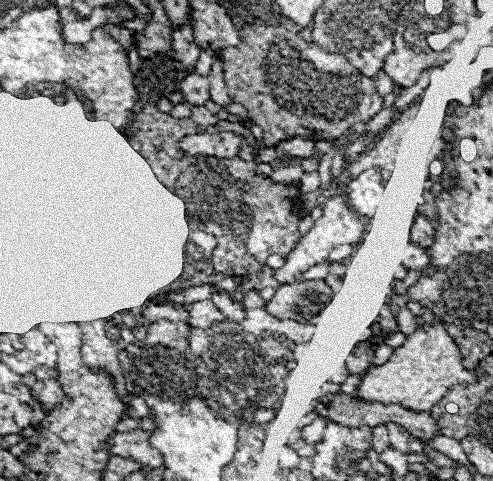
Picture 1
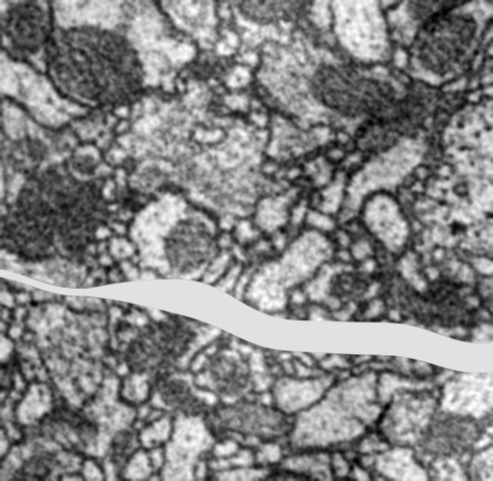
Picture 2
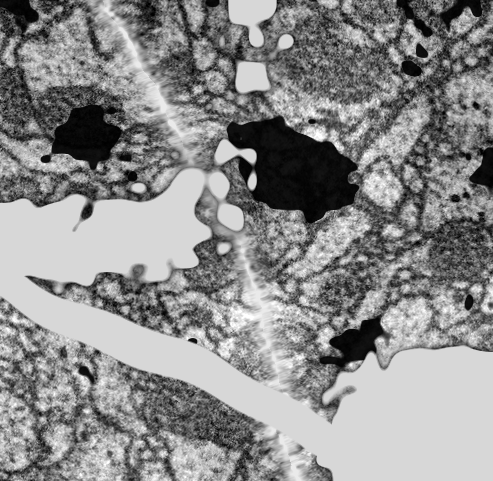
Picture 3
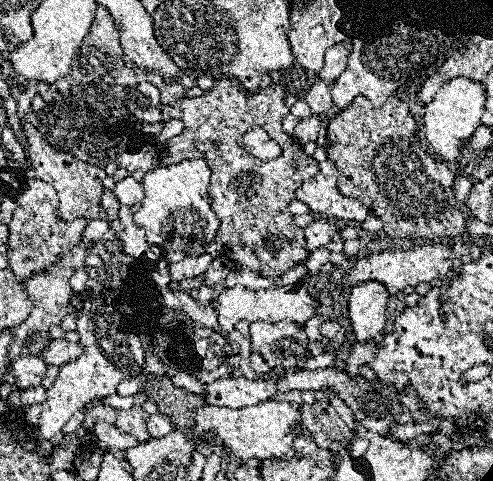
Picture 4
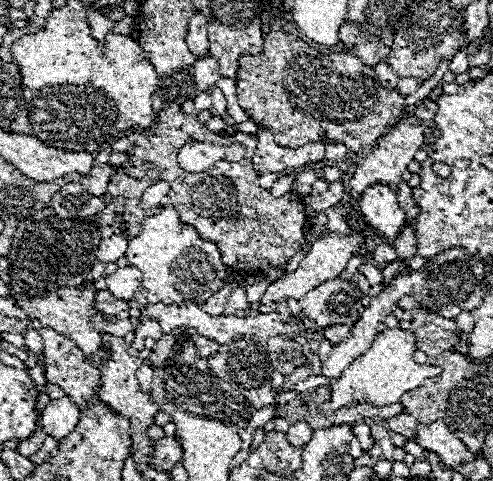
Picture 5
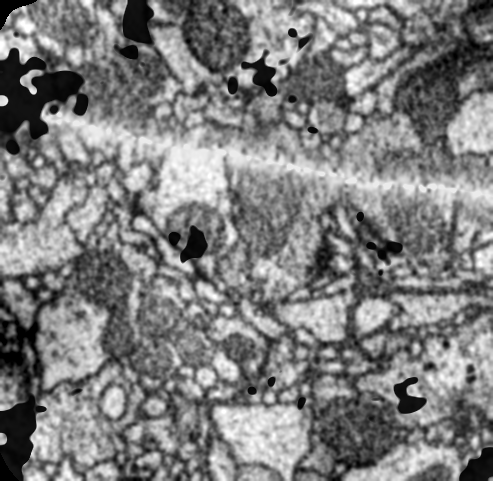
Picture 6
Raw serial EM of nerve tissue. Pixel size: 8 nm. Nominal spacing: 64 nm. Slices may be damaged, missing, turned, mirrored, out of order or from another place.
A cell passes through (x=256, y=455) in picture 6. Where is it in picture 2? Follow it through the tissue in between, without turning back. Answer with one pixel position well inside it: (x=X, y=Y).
(x=346, y=412)

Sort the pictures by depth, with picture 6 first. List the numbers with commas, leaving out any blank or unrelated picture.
6, 1, 3, 5, 4, 2

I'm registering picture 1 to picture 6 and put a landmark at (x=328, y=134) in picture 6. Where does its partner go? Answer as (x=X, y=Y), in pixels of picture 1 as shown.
(x=209, y=98)

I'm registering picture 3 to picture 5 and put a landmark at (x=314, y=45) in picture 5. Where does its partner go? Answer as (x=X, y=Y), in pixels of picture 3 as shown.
(x=322, y=14)

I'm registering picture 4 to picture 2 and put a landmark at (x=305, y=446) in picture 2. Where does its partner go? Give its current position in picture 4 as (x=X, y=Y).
(x=189, y=441)

